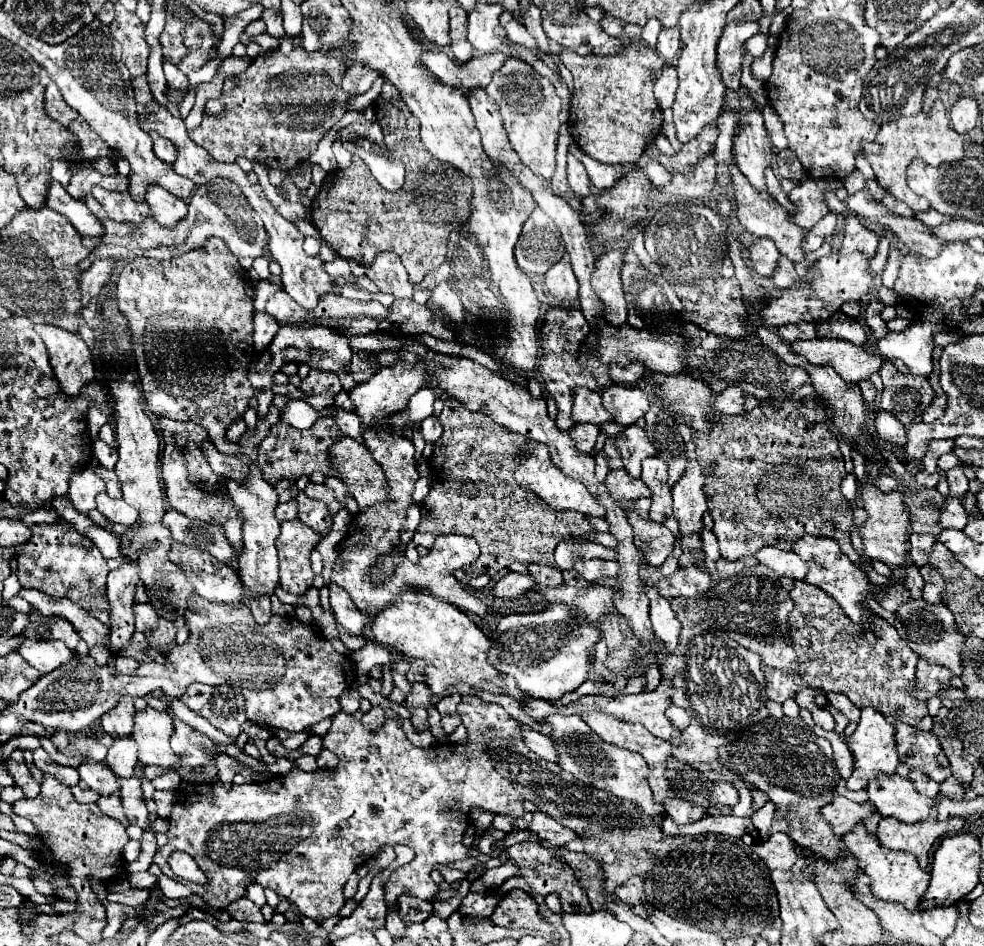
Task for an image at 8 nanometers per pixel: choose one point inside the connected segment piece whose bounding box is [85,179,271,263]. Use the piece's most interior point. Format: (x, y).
(219, 209)

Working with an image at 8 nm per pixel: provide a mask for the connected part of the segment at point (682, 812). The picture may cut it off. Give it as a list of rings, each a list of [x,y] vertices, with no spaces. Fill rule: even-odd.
[[[665,799],[663,807],[665,807],[665,813],[667,813],[677,825],[695,823],[697,819],[703,817],[703,809],[701,809],[701,807],[691,807],[691,803],[681,801],[681,799]]]

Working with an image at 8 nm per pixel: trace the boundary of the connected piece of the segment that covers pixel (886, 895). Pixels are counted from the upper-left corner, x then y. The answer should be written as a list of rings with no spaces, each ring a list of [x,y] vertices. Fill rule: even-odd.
[[[855,825],[847,835],[841,837],[849,853],[859,861],[859,867],[869,875],[871,879],[871,891],[875,897],[891,903],[903,903],[909,911],[915,911],[919,907],[919,899],[927,891],[931,875],[925,869],[919,867],[917,857],[907,851],[893,851],[881,845],[881,841],[875,837],[875,833],[869,835],[865,825]]]

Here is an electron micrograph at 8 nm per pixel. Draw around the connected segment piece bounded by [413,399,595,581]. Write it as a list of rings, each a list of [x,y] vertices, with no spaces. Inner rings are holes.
[[[455,399],[445,401],[439,421],[443,425],[443,435],[433,445],[431,489],[423,501],[423,517],[413,541],[417,545],[431,547],[433,539],[443,533],[457,533],[477,539],[481,555],[473,565],[455,571],[461,581],[465,581],[463,575],[475,577],[487,573],[493,577],[511,561],[519,561],[523,565],[543,563],[555,567],[553,551],[557,541],[569,535],[595,531],[585,515],[570,510],[553,511],[547,507],[547,503],[535,497],[535,493],[519,487],[513,477],[513,467],[517,463],[517,449],[527,443],[523,435],[515,435],[505,427],[499,427],[487,415],[471,413]],[[467,479],[479,489],[475,499],[461,495],[461,487]]]

